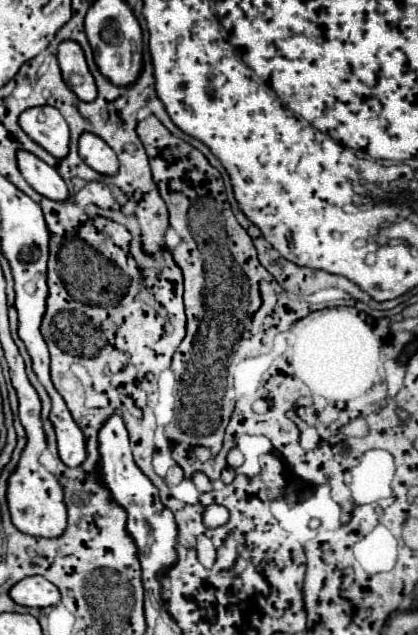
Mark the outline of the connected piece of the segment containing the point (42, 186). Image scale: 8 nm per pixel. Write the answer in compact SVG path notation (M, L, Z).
M24 149L16 153L16 157L18 157L18 169L32 189L36 189L40 195L52 201L64 201L68 197L68 187L54 167L46 165L36 155Z

